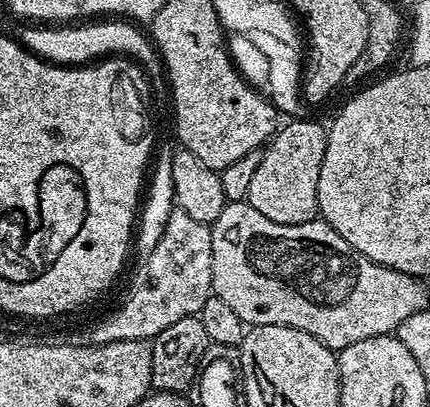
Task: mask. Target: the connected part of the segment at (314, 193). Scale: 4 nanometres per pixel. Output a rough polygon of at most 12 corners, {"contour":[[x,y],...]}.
{"contour":[[279,126],[246,199],[268,221],[319,214],[327,128]]}

